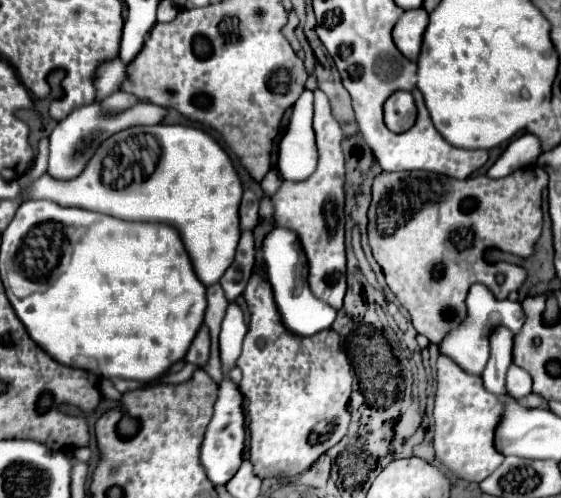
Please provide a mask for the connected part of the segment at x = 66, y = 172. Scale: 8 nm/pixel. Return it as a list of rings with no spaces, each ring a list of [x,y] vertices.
[[[90,103],[90,105],[82,105],[76,107],[66,119],[62,119],[56,129],[50,133],[50,161],[48,161],[48,175],[52,175],[54,179],[60,181],[68,181],[78,177],[84,167],[88,165],[88,161],[92,159],[92,155],[96,153],[96,149],[114,133],[120,133],[124,129],[136,127],[136,125],[156,125],[164,119],[166,109],[158,107],[154,103],[136,103],[126,111],[120,113],[108,113],[102,103]]]

